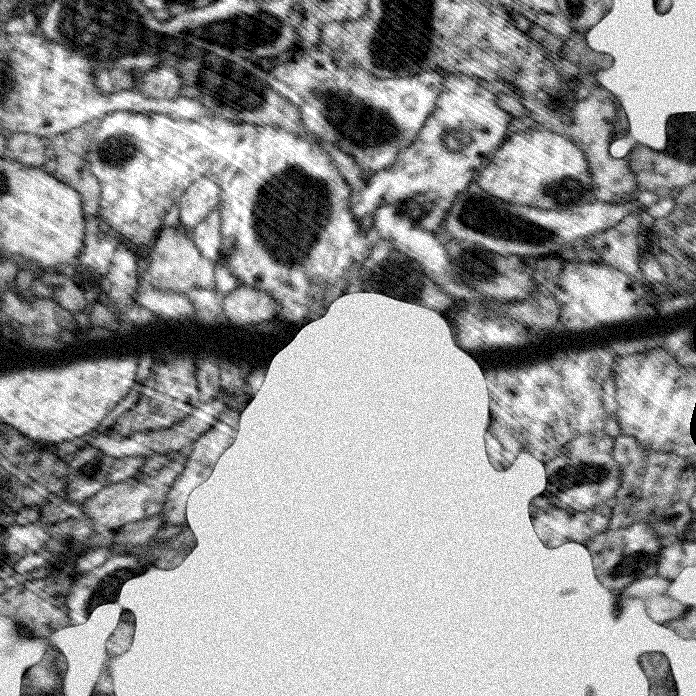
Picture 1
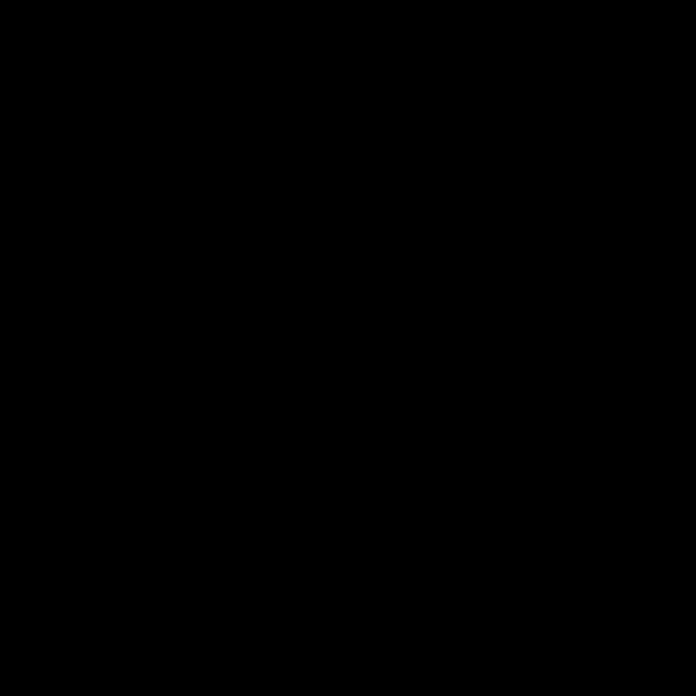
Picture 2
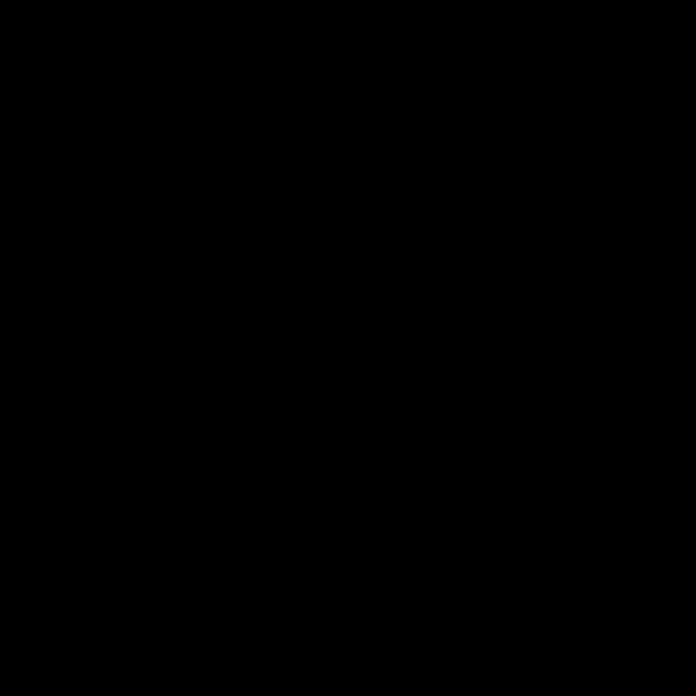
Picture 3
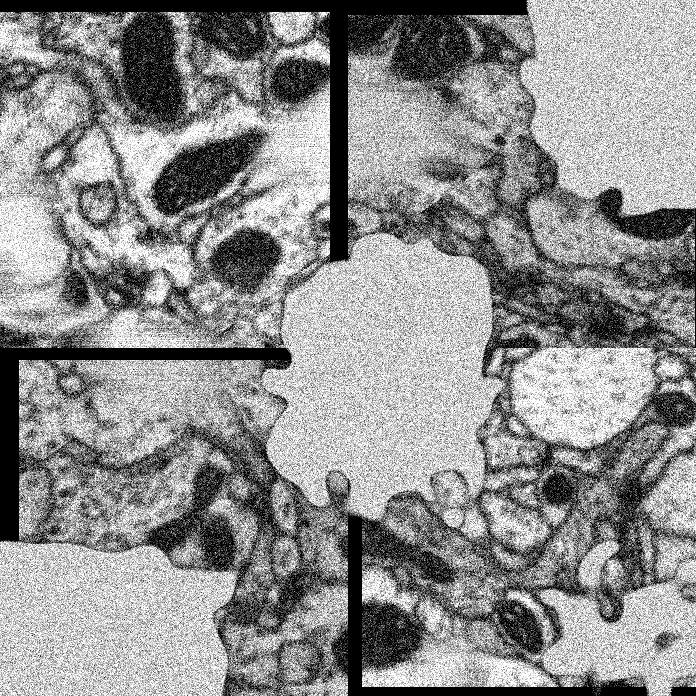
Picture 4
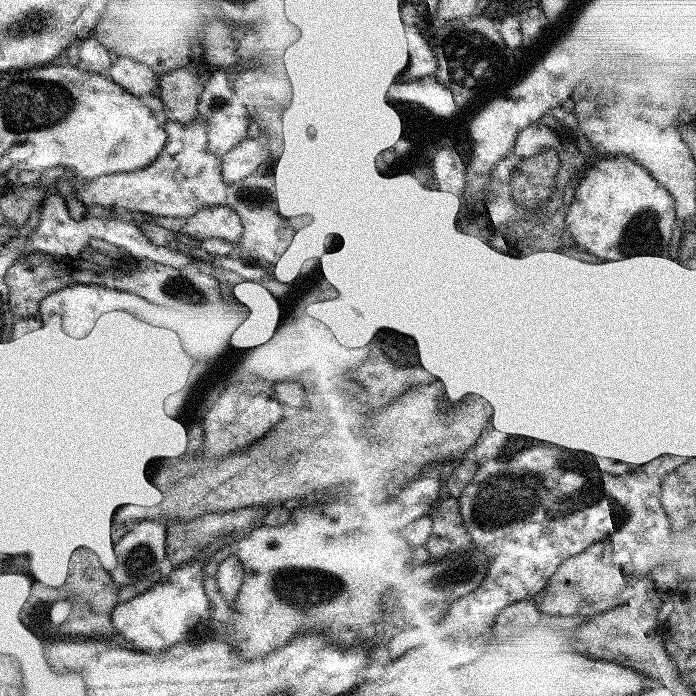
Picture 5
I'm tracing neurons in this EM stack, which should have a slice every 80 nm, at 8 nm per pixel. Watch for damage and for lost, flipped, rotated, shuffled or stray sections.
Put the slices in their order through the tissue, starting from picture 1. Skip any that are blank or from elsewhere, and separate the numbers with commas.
1, 4, 5

